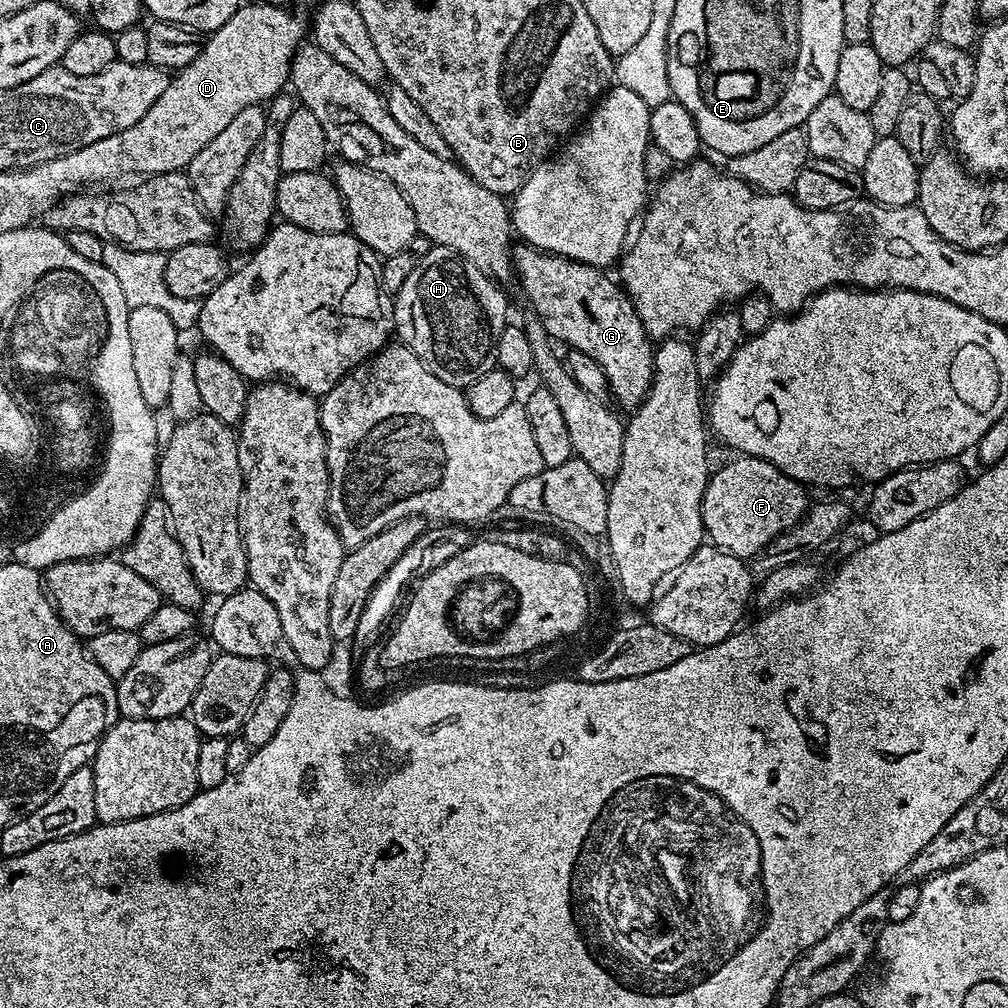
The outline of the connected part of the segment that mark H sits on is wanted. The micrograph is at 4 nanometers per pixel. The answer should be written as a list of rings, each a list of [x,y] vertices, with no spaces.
[[[433,246],[425,256],[417,260],[410,278],[402,282],[402,290],[395,293],[392,318],[394,332],[399,343],[405,344],[421,362],[442,382],[464,390],[478,377],[496,368],[496,343],[504,325],[509,323],[508,300],[499,292],[497,281],[493,280],[474,262],[449,248]]]

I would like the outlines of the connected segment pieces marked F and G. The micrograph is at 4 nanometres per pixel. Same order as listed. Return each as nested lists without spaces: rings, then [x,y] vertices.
[[[740,454],[735,458],[737,460],[722,465],[717,472],[715,469],[709,475],[702,502],[702,522],[707,539],[716,547],[741,558],[755,558],[773,540],[777,540],[782,533],[788,532],[804,517],[810,507],[807,492],[809,489],[801,481],[790,478],[785,472],[778,470],[760,456]]]
[[[523,242],[513,247],[512,258],[515,275],[518,280],[520,276],[520,288],[532,307],[531,311],[542,322],[542,326],[546,326],[553,341],[560,343],[561,340],[564,346],[577,348],[582,350],[582,354],[594,358],[594,362],[602,366],[602,374],[606,374],[611,399],[616,399],[627,410],[639,408],[641,402],[648,397],[652,385],[654,344],[623,287],[613,277],[612,281],[603,268],[595,268],[565,256],[556,256],[552,252],[543,252],[542,249]]]

